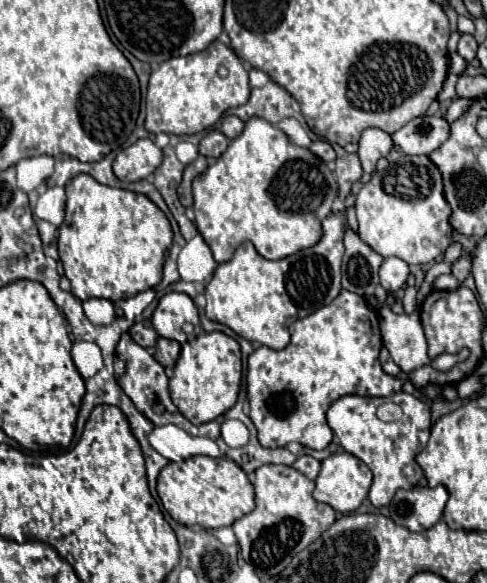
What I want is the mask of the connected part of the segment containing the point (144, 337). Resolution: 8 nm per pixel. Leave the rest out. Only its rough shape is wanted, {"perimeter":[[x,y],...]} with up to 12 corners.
{"perimeter":[[141,320],[129,330],[139,346],[155,346],[159,334],[151,320]]}

